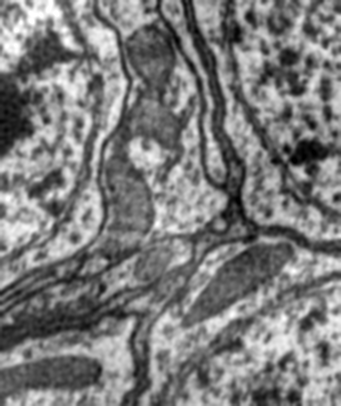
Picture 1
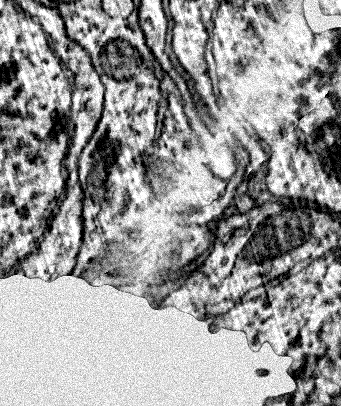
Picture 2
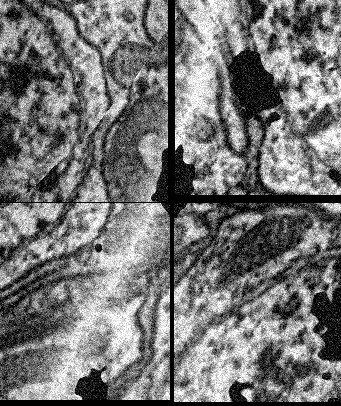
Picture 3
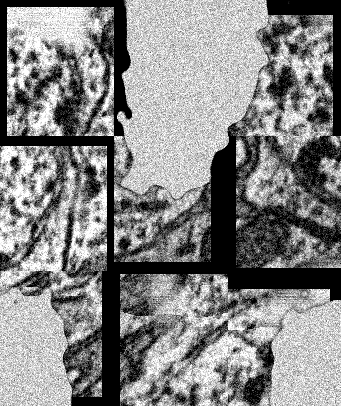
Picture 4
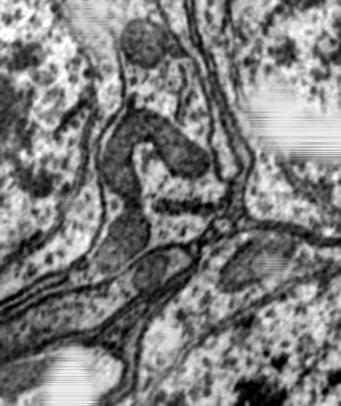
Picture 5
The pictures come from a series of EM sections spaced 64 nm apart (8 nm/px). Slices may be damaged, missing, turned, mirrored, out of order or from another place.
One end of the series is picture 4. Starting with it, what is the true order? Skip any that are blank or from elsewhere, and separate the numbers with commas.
4, 2, 5, 3, 1

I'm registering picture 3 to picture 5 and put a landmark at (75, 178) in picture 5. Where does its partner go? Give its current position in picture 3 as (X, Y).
(80, 171)

